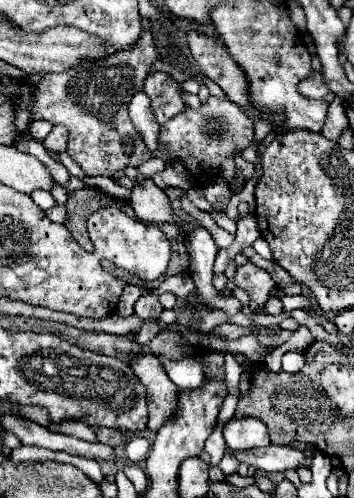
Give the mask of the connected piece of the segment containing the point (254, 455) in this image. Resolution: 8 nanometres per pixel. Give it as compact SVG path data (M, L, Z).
M264 446L264 448L254 448L254 450L244 450L244 452L234 452L226 448L238 462L246 462L254 468L260 468L264 472L284 472L288 468L300 468L302 460L306 454L302 450L294 450L290 446Z

